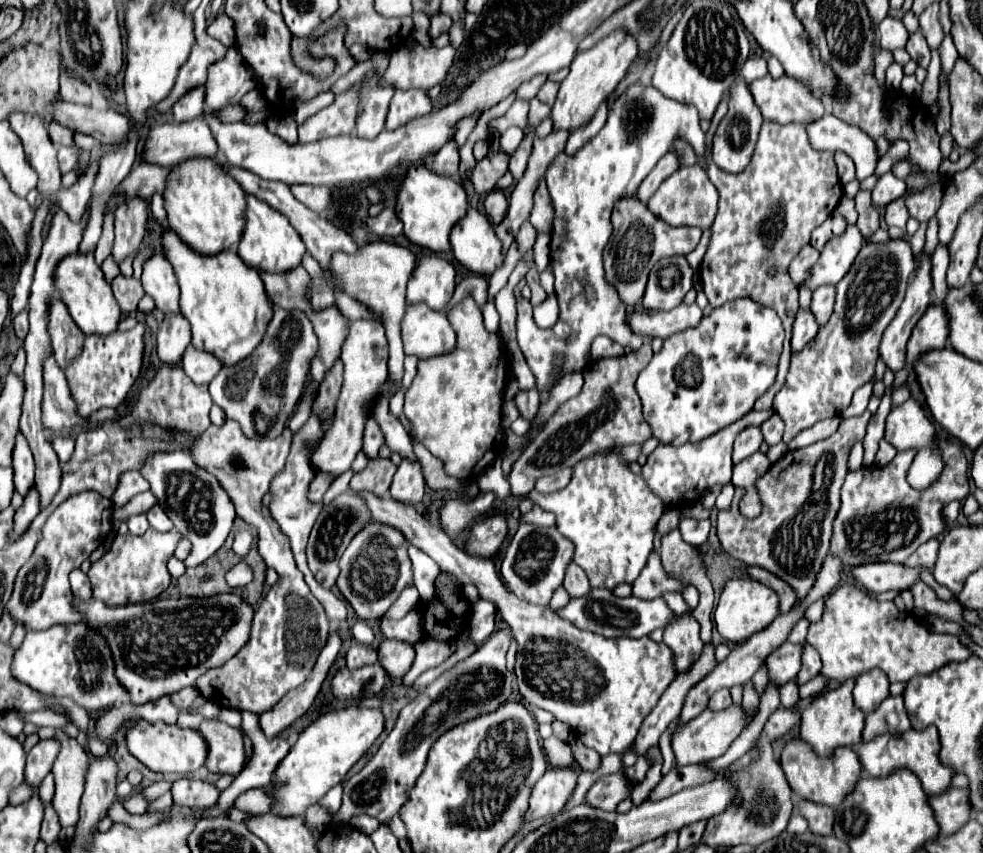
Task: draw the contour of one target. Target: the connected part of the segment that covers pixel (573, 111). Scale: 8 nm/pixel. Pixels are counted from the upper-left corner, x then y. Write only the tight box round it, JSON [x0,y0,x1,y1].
[551,29,639,131]

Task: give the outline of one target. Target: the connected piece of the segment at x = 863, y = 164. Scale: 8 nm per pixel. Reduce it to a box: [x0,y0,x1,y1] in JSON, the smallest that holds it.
[805,113,877,181]

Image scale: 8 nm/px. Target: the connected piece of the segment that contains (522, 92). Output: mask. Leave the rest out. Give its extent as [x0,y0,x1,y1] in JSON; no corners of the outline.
[517,74,546,99]

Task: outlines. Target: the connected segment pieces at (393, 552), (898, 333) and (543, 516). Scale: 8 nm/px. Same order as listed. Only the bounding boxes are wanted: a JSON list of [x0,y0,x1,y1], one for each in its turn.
[[337,523,413,621],[879,257,931,373],[521,507,555,525]]

